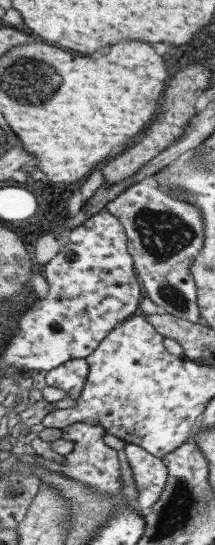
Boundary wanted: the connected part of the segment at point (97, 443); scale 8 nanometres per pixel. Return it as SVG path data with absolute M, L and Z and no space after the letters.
M86 423L70 425L62 429L61 438L74 442L74 449L65 455L65 462L58 463L54 460L44 459L41 455L35 455L34 464L44 466L52 472L60 472L70 480L78 480L102 492L108 496L116 496L122 492L122 479L120 479L120 462L117 451L104 443L104 435L107 433L102 425L91 425Z

